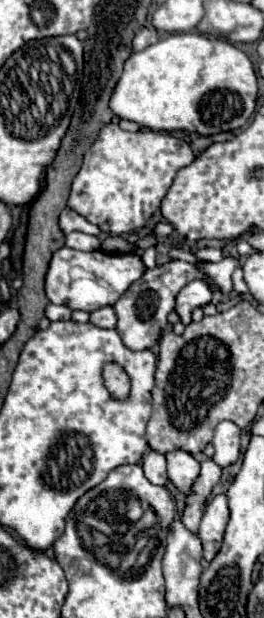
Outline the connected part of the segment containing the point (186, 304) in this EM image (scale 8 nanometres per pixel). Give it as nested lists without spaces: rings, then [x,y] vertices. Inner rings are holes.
[[[192,280],[186,284],[176,298],[176,312],[182,318],[182,324],[190,324],[190,312],[198,306],[206,306],[212,300],[212,290],[206,280]]]

